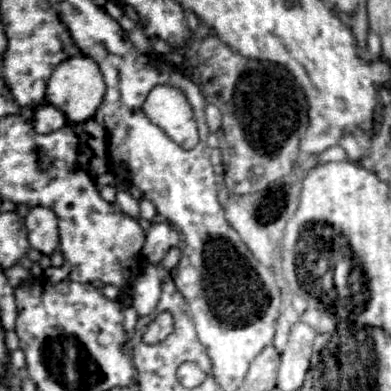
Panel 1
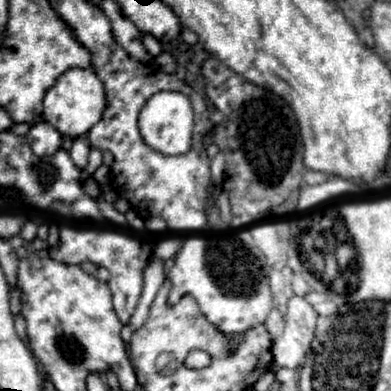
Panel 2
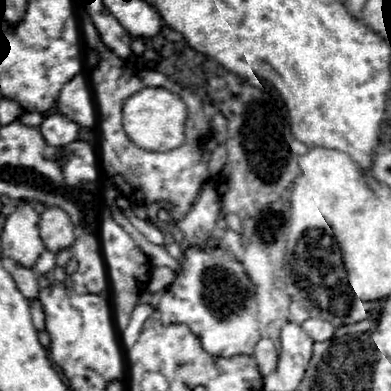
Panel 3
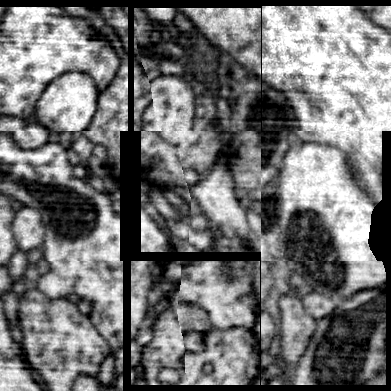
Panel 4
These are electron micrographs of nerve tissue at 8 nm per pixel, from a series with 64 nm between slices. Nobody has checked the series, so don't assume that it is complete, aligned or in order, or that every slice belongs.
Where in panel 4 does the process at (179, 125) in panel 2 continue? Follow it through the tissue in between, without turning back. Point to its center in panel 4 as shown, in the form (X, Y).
(167, 106)

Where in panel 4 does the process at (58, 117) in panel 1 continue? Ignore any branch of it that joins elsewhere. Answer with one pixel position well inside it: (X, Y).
(30, 135)

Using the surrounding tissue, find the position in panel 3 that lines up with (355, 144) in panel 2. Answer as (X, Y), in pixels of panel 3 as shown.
(342, 114)

